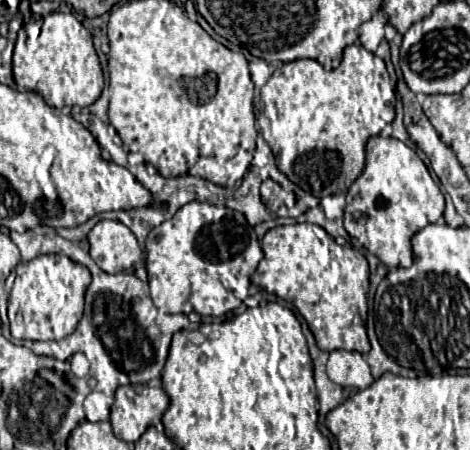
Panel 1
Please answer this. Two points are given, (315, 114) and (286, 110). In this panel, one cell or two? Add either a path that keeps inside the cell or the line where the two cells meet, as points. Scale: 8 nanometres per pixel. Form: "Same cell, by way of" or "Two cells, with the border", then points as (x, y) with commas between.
Same cell, by way of (314, 126), (304, 120), (298, 112)

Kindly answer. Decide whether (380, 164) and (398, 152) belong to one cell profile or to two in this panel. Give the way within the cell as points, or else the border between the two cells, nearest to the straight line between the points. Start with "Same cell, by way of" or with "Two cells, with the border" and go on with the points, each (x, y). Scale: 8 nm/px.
Same cell, by way of (389, 161)

